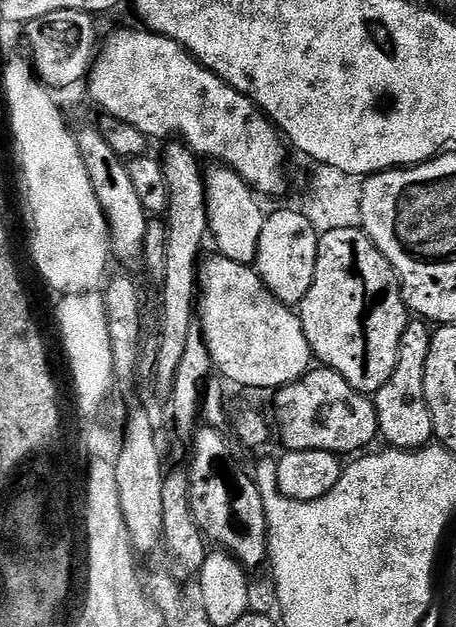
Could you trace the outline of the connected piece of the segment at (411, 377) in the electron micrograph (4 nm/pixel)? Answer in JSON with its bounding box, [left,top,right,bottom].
[373,320,435,450]

